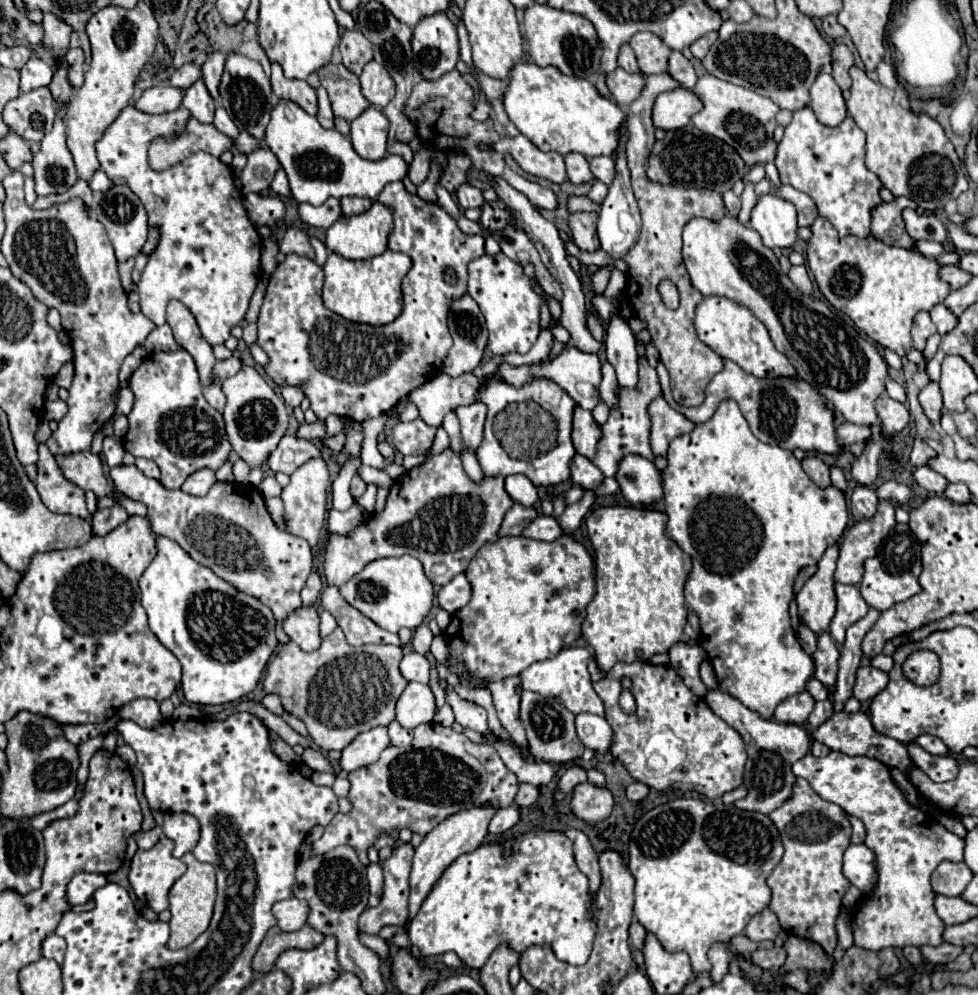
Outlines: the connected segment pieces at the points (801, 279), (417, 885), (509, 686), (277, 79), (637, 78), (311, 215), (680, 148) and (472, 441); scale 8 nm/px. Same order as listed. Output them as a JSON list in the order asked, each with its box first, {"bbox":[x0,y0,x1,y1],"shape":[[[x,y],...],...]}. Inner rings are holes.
[{"bbox":[789,265,813,295],"shape":[[[793,265],[791,271],[789,271],[789,279],[791,279],[805,295],[811,295],[811,293],[813,293],[813,285],[811,285],[811,279],[809,279],[809,275],[807,275],[805,265]]]},{"bbox":[409,805,497,919],"shape":[[[483,805],[483,807],[471,807],[467,811],[459,811],[455,815],[449,815],[447,819],[443,819],[443,823],[439,823],[439,827],[435,827],[433,831],[429,831],[423,839],[423,843],[415,849],[415,857],[413,857],[413,869],[411,869],[411,897],[409,897],[409,919],[415,917],[415,913],[419,911],[423,899],[427,897],[427,893],[431,891],[433,883],[441,877],[441,873],[461,855],[461,853],[469,853],[473,849],[477,849],[485,835],[487,835],[487,827],[489,821],[493,819],[493,815],[497,813],[497,807]]]},{"bbox":[485,677,527,749],"shape":[[[507,677],[495,683],[485,683],[485,687],[491,689],[493,693],[493,705],[497,709],[497,717],[503,725],[503,729],[511,735],[511,739],[515,739],[517,743],[521,743],[527,749],[527,739],[525,739],[525,729],[519,717],[519,699],[521,699],[521,683],[519,677]]]},{"bbox":[271,63,317,115],"shape":[[[273,63],[271,69],[273,69],[273,75],[271,75],[273,93],[279,99],[287,99],[287,101],[297,103],[309,115],[317,115],[317,93],[315,93],[315,89],[311,89],[307,85],[307,81],[283,77],[283,69],[277,63]]]},{"bbox":[607,67,645,107],"shape":[[[617,67],[613,73],[607,73],[607,87],[621,107],[629,107],[645,89],[645,77]]]},{"bbox":[299,197,341,229],"shape":[[[329,197],[323,205],[317,205],[317,207],[311,205],[311,203],[301,203],[299,205],[299,215],[305,224],[327,229],[341,217],[339,199]]]},{"bbox":[647,125,745,193],"shape":[[[687,125],[683,129],[667,131],[663,139],[655,141],[649,155],[647,177],[653,183],[669,183],[671,187],[703,187],[713,189],[717,193],[725,193],[733,187],[735,181],[743,177],[743,171],[745,163],[733,147],[729,147],[717,137],[701,133],[695,125]]]},{"bbox":[455,401,487,449],"shape":[[[475,401],[467,407],[459,407],[459,411],[455,411],[459,423],[461,423],[461,435],[467,447],[477,449],[481,439],[483,439],[483,423],[485,423],[485,415],[487,415],[487,407],[483,407],[483,403]]]}]

